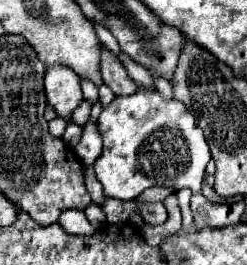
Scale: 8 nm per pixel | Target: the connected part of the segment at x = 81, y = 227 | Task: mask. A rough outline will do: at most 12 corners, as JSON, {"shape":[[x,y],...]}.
{"shape":[[65,210],[59,226],[69,234],[95,234],[87,216]]}

